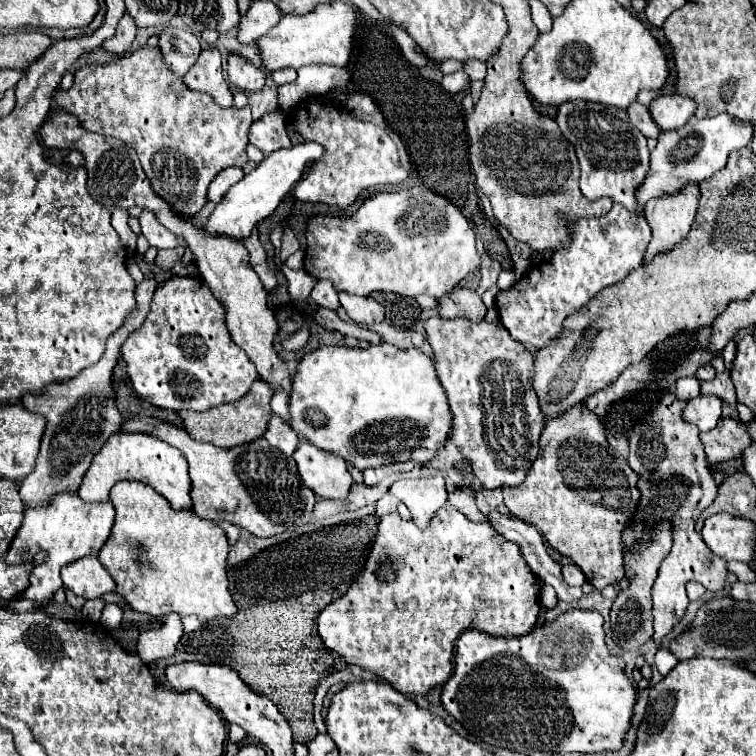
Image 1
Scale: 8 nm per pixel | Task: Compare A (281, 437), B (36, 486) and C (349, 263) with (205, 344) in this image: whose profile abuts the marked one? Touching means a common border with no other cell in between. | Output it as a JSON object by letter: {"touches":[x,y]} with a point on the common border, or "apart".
{"A":"apart","B":{"touches":[141,323]},"C":"apart"}

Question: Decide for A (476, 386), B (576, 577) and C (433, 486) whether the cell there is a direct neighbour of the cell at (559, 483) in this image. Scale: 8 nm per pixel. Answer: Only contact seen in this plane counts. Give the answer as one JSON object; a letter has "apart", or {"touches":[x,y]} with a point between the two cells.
{"A":{"touches":[530,464]},"B":{"touches":[581,570]},"C":"apart"}

